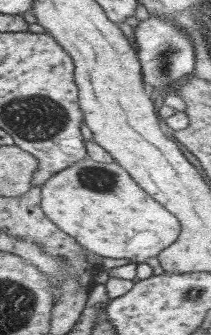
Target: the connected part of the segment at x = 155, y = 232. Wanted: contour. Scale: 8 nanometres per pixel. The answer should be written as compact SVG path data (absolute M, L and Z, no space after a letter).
M87 157L51 174L40 189L39 205L50 222L88 252L104 258L133 259L134 264L144 263L146 258L155 257L160 250L172 244L179 233L176 217L137 186L121 166L116 163L95 162Z

